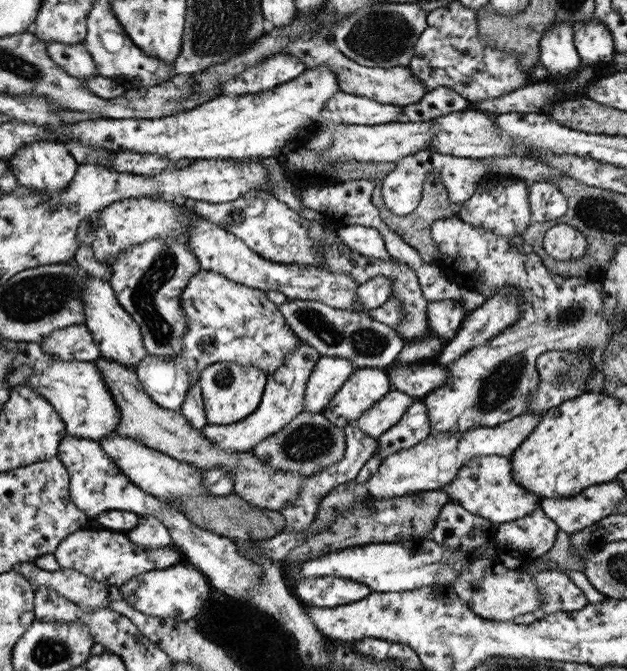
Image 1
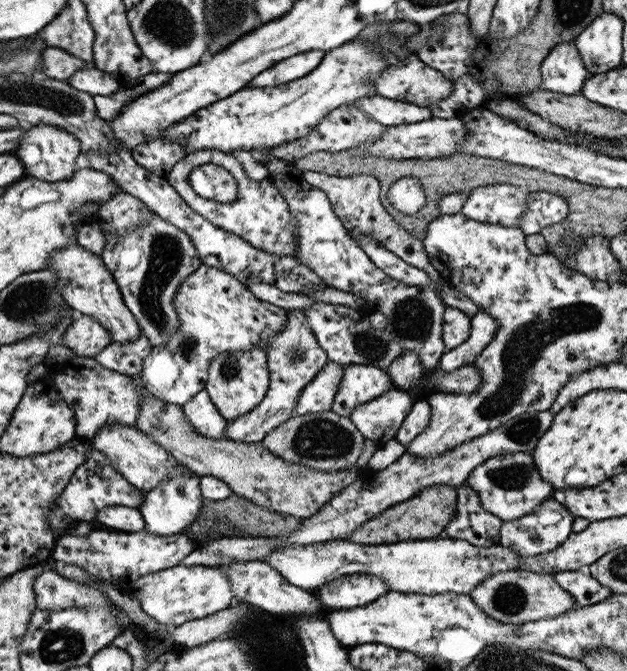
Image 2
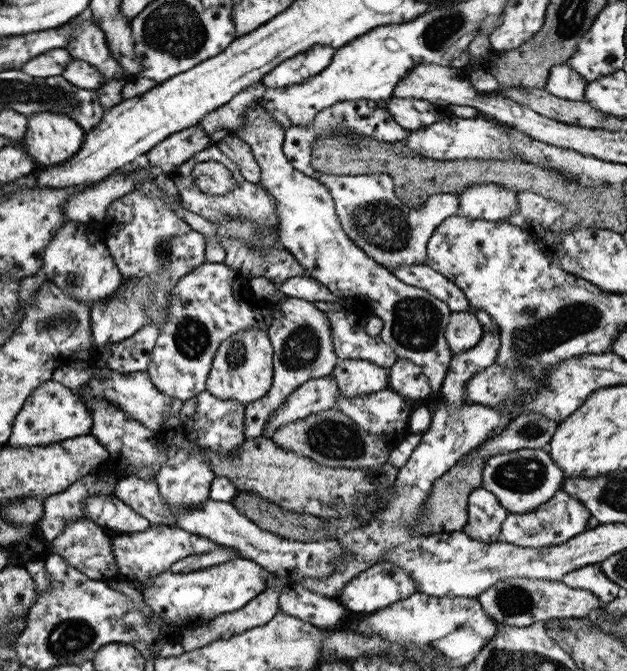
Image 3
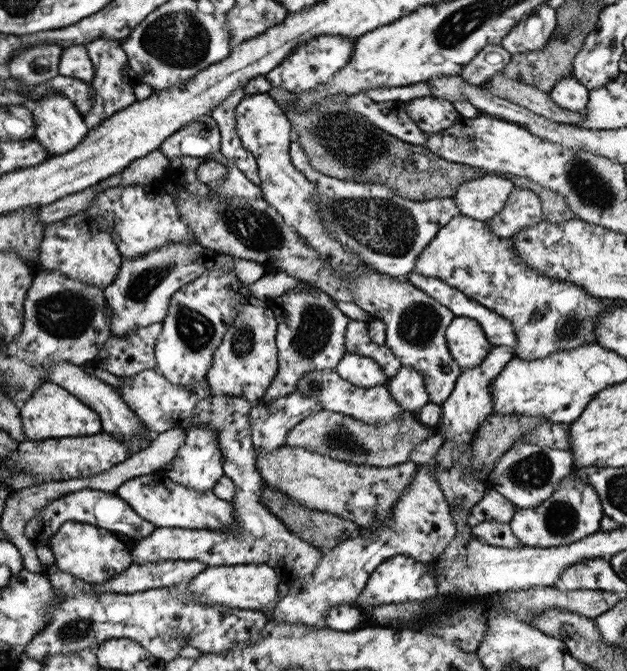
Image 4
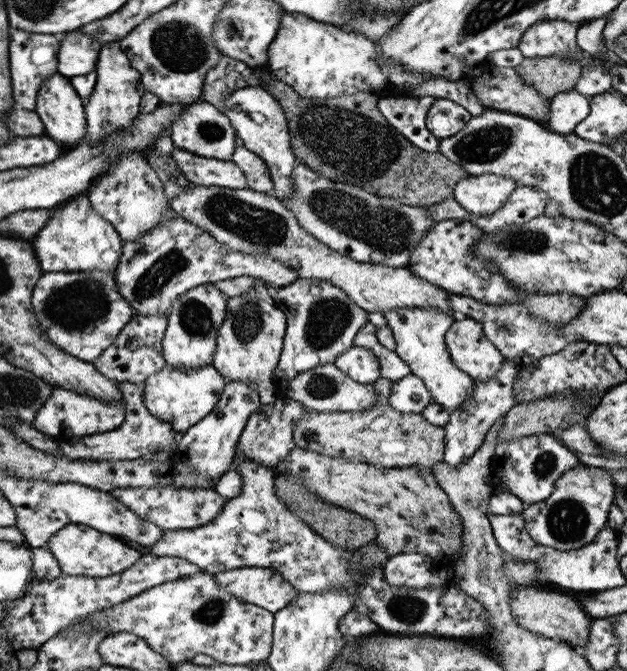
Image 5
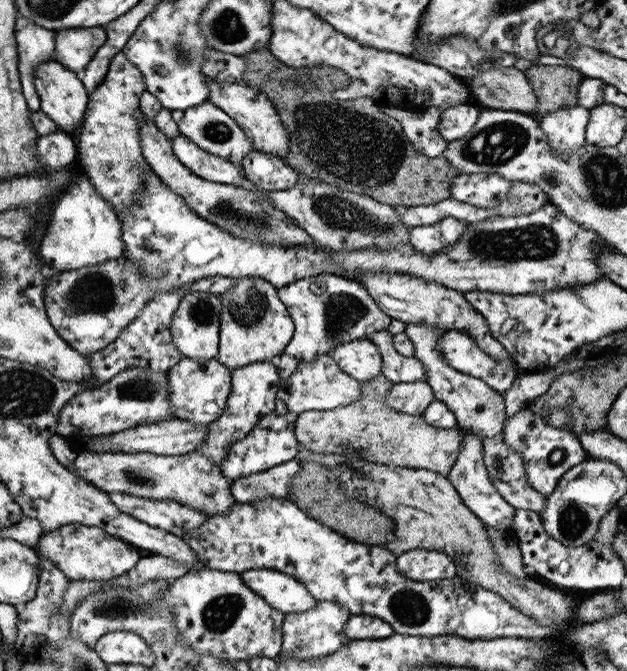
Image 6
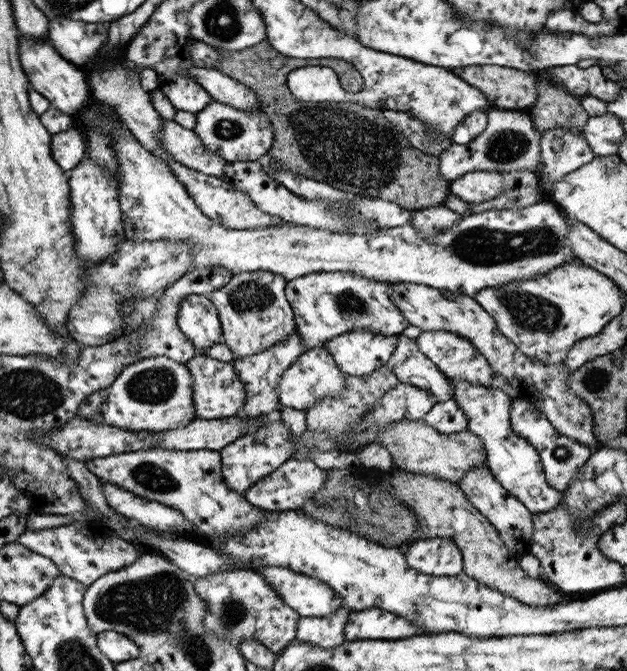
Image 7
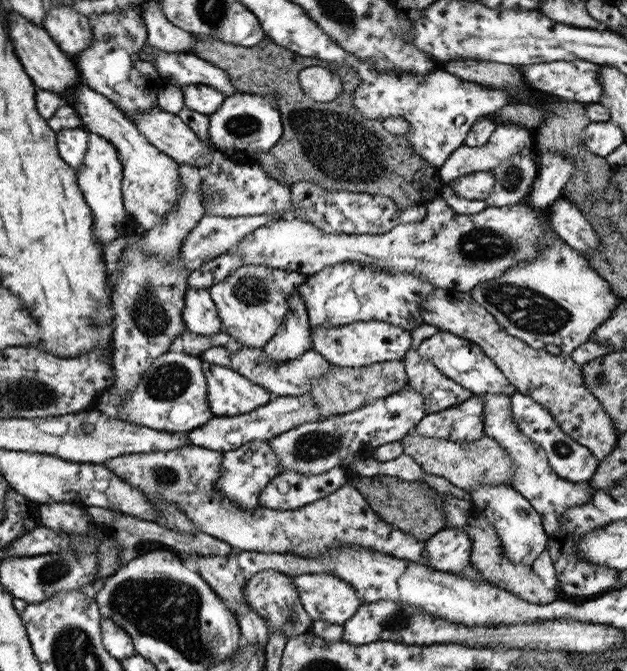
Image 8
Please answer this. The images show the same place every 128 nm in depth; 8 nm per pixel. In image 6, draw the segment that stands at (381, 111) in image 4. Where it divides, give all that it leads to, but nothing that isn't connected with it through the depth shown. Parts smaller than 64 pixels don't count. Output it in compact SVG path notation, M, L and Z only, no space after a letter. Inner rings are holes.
M388 106L381 110L396 120L400 125L403 135L409 143L423 156L437 157L447 147L447 142L437 133L439 110L427 107L419 110L409 110Z

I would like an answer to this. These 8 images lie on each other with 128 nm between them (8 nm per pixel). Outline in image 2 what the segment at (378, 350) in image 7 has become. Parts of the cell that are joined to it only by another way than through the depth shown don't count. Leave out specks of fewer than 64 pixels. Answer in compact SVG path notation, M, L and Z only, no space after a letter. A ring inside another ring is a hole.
M359 364L343 365L343 374L336 390L331 412L349 418L355 406L373 400L393 388L384 369Z

